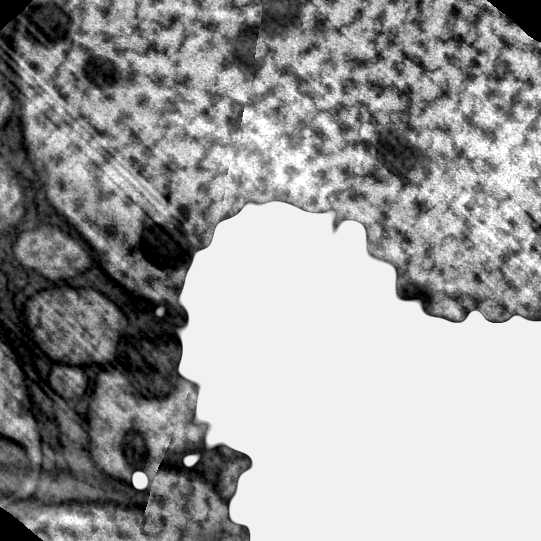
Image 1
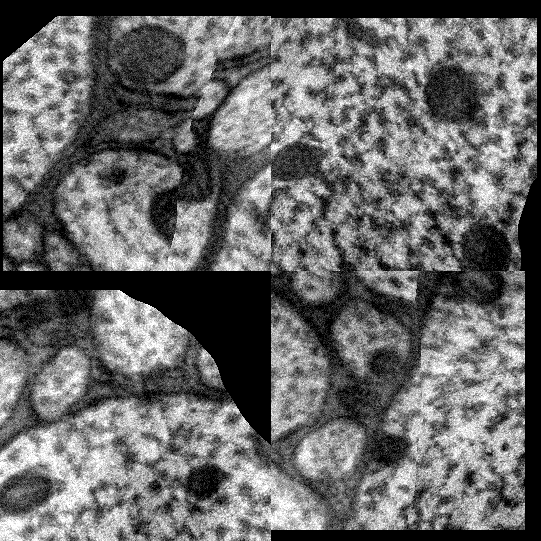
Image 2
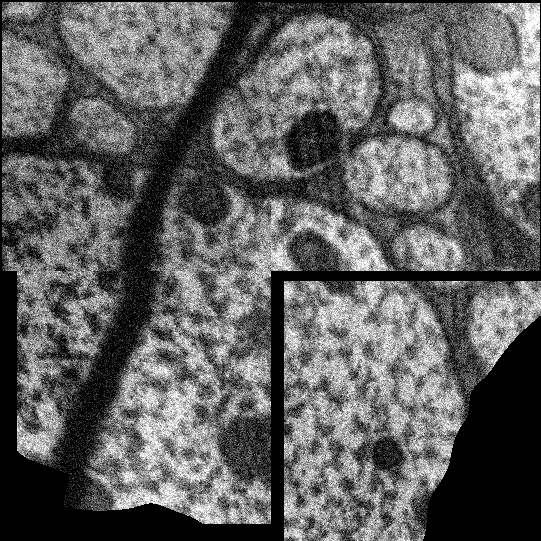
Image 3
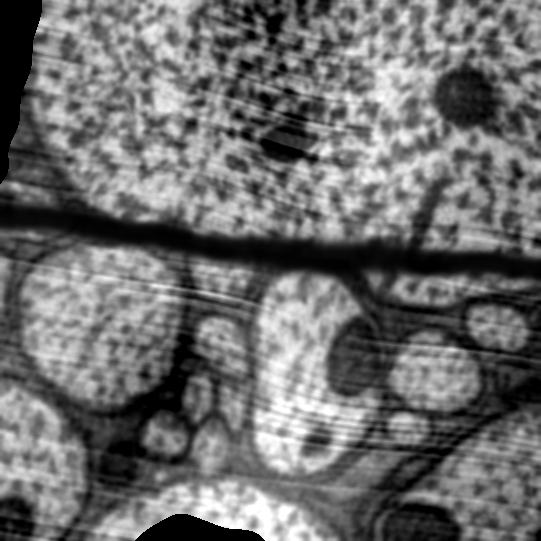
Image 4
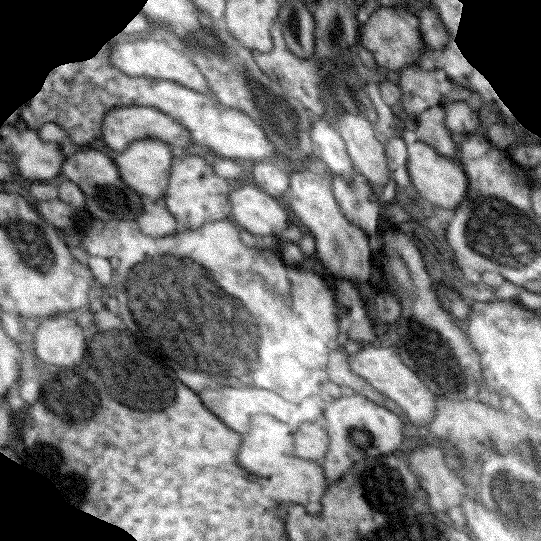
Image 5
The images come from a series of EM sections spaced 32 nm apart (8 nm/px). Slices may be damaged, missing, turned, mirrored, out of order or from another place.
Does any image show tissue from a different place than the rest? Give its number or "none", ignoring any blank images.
5

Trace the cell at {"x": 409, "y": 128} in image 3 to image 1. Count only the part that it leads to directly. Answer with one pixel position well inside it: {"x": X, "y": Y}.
{"x": 70, "y": 384}

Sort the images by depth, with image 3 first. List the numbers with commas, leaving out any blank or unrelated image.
3, 2, 4, 1

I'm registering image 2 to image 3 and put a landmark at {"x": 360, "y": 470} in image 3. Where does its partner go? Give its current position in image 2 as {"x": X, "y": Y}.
{"x": 210, "y": 513}

